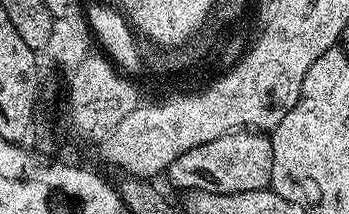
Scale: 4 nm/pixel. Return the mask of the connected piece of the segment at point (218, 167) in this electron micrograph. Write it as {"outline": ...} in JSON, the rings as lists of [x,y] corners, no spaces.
{"outline":[[[236,130],[226,132],[221,138],[213,138],[213,142],[205,142],[201,146],[193,146],[193,150],[185,150],[181,158],[177,158],[167,167],[166,179],[169,178],[182,190],[198,192],[248,192],[270,188],[271,171],[273,170],[273,150],[271,137],[259,130]]]}

